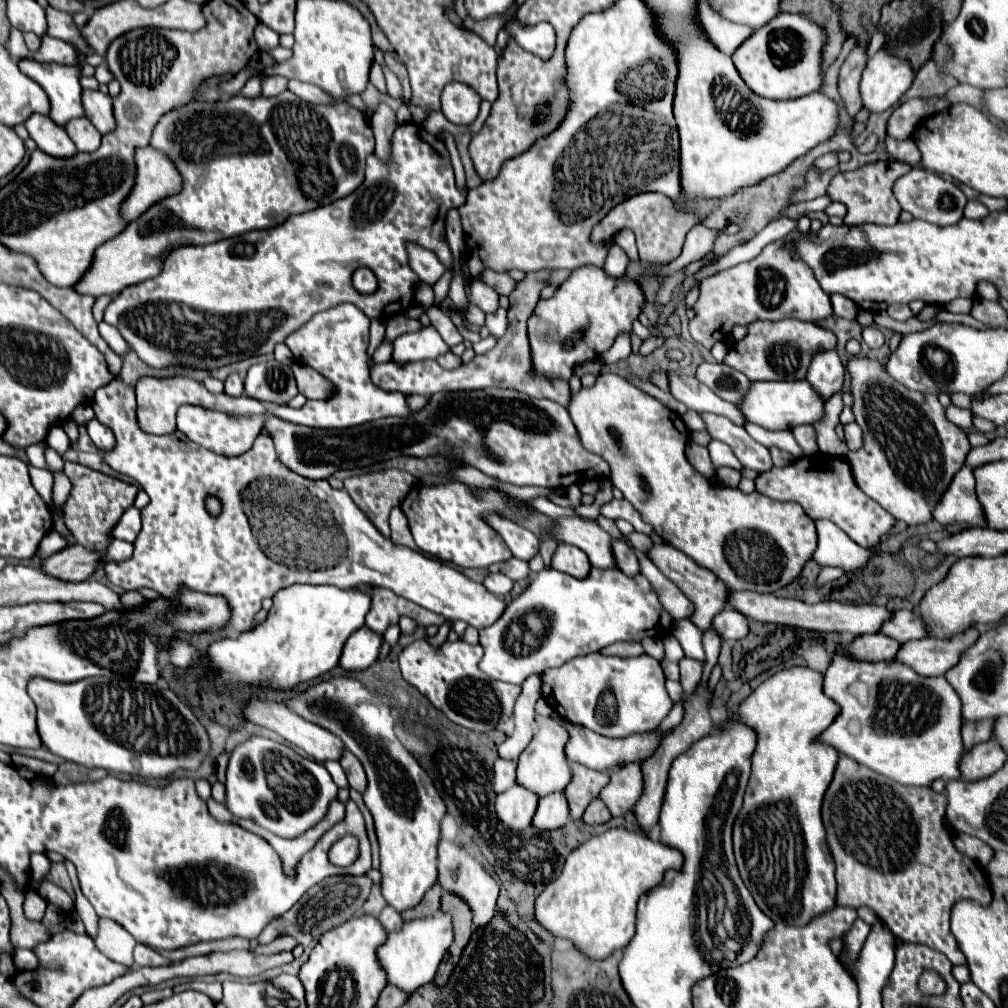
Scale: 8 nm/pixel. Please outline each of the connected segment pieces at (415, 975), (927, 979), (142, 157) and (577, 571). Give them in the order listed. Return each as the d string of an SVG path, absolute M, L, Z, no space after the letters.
M435 912L435 916L425 920L411 920L405 922L401 932L393 932L387 936L385 944L377 948L377 958L381 968L385 970L387 984L393 984L395 988L401 988L405 994L413 994L423 984L433 982L439 962L447 948L453 942L453 930L451 930L451 916L445 912Z
M923 972L919 986L921 986L921 990L925 994L941 994L941 992L945 992L945 982L935 972Z
M145 146L135 152L137 180L133 192L121 204L121 218L129 224L139 218L151 204L181 190L181 178L173 162L159 150Z
M569 544L557 546L557 552L553 554L553 560L551 560L551 568L557 568L573 578L585 578L591 572L591 564L589 564L589 558L585 556L585 552L581 552L581 548L573 548Z

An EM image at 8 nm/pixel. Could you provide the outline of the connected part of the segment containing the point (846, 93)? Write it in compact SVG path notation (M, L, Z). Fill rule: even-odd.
M855 46L853 52L847 56L847 60L843 62L841 70L839 70L839 96L847 108L849 116L855 116L861 110L861 96L859 96L859 80L861 80L861 72L865 68L867 60L865 60L865 48Z

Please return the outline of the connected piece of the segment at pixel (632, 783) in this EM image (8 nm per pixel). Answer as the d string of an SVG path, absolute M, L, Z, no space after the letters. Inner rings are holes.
M629 763L611 774L611 780L601 790L599 798L605 800L605 806L609 808L611 816L621 816L633 808L633 804L641 796L641 790L643 780L640 766L637 763Z

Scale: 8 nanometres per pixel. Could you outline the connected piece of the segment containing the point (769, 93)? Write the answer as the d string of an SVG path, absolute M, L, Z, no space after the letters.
M779 14L763 28L755 30L737 52L733 52L733 64L745 84L763 98L769 100L795 100L805 94L817 92L821 86L821 50L825 44L825 32L803 14Z

